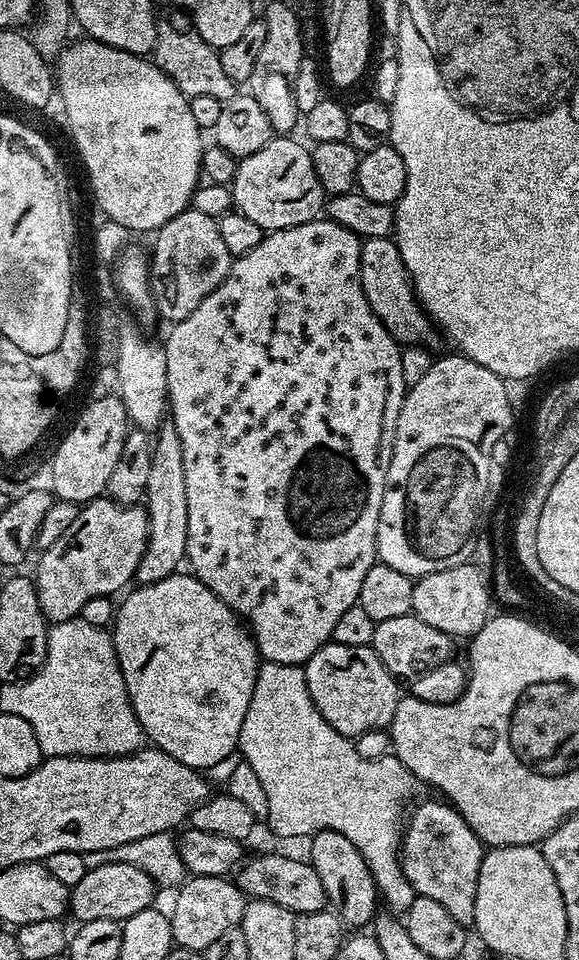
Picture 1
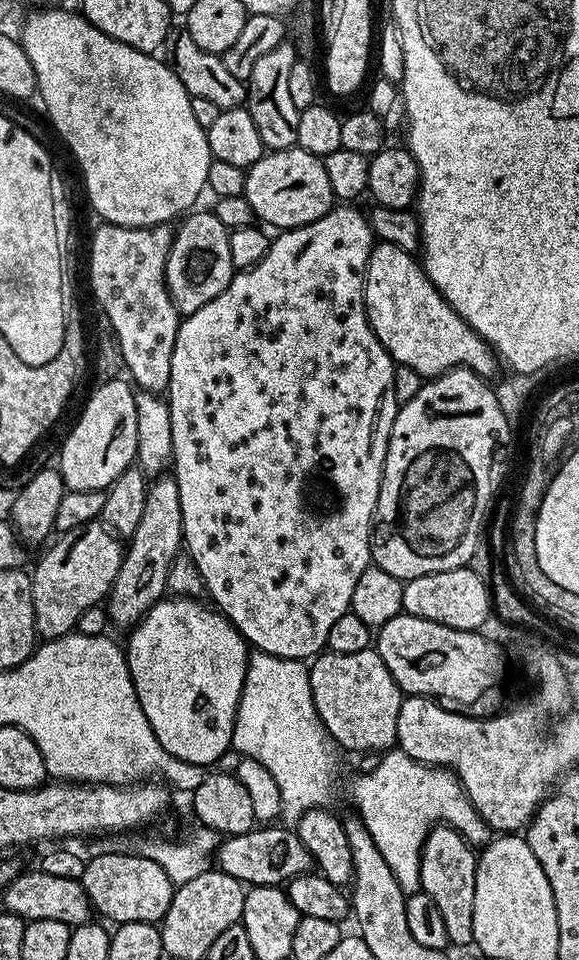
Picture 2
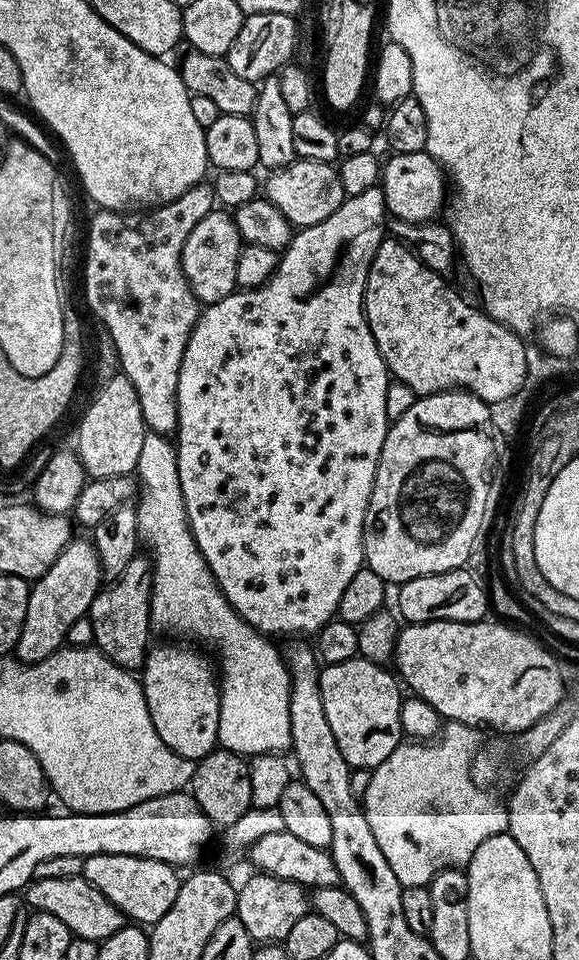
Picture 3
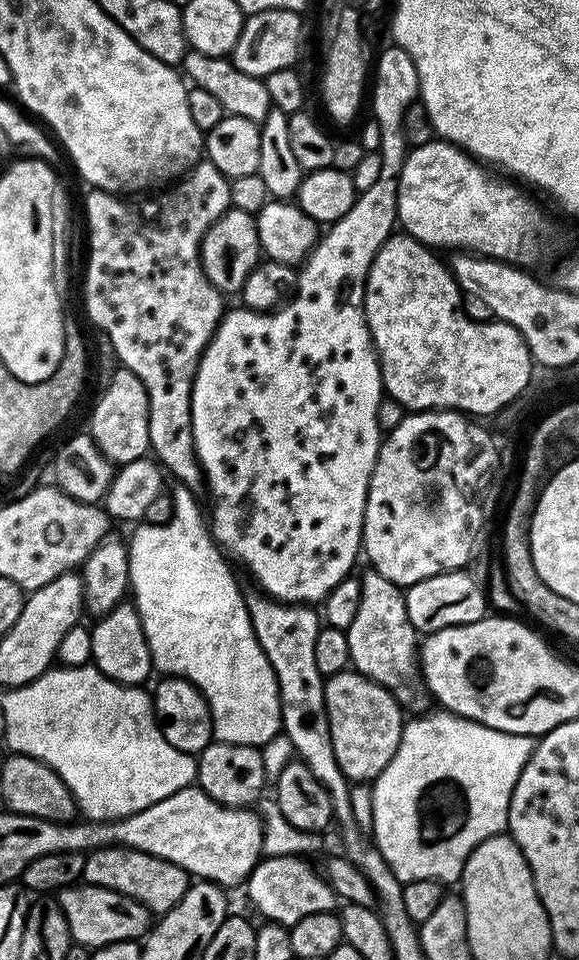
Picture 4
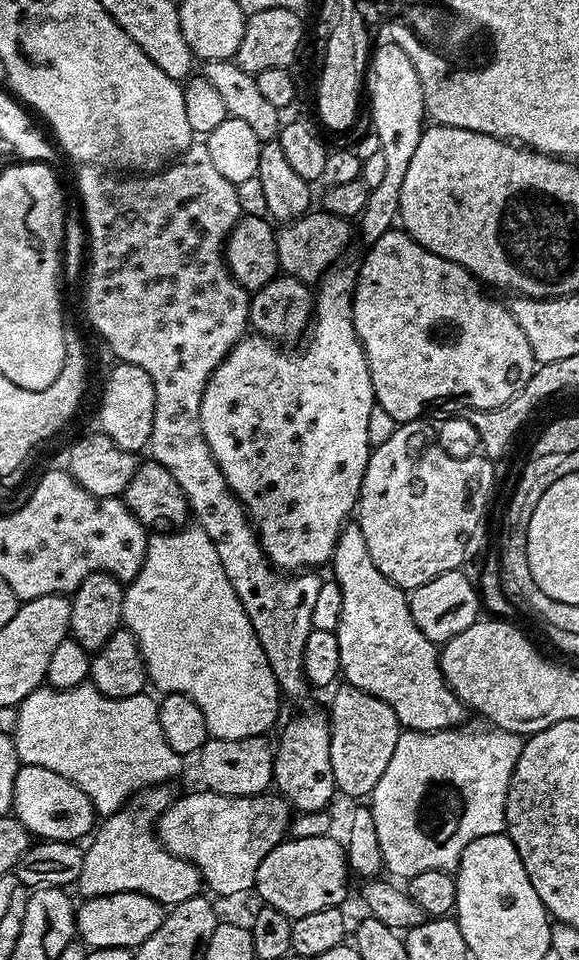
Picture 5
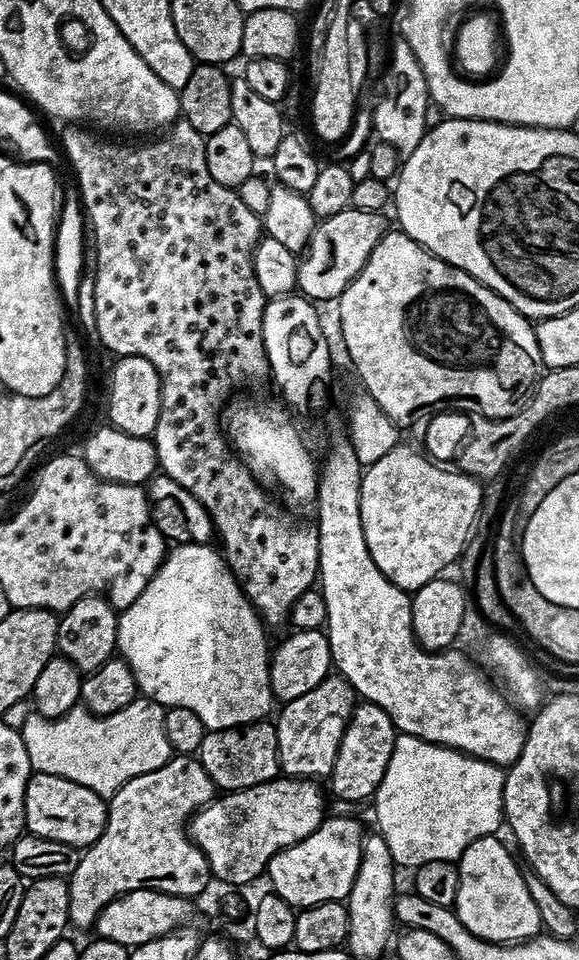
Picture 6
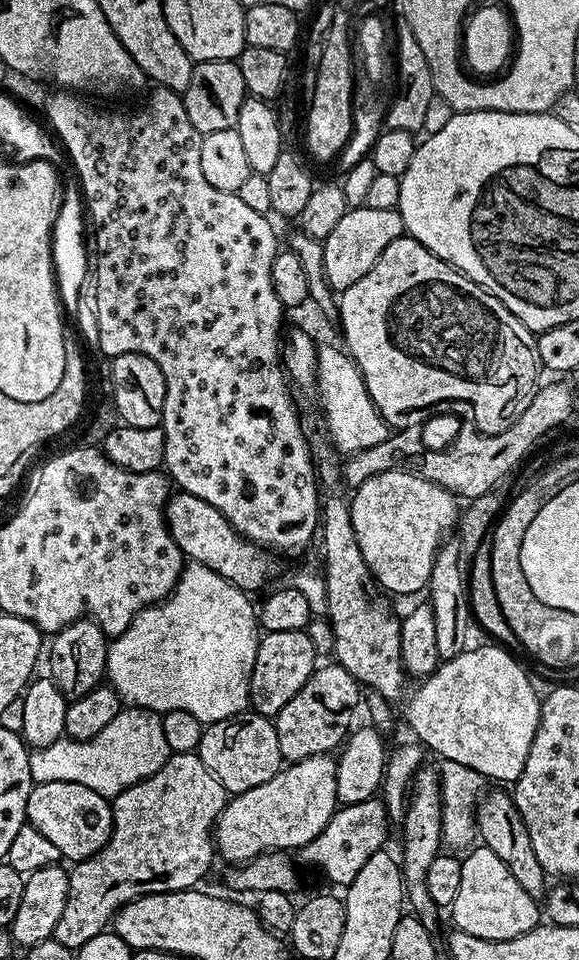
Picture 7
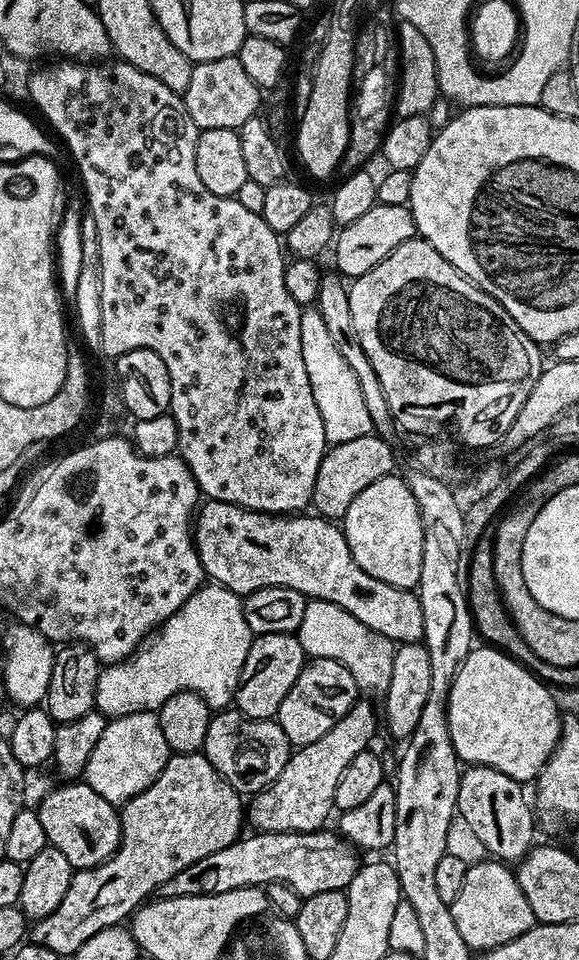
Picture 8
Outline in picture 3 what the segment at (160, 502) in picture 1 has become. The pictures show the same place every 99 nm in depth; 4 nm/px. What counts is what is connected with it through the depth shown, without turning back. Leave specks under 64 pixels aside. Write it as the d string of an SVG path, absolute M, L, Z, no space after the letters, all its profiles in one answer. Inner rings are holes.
M138 554L122 570L122 574L107 586L101 587L100 593L94 598L87 617L93 622L93 638L95 647L100 649L110 662L122 666L127 672L135 673L143 669L144 660L148 657L150 643L148 644L148 631L153 631L152 623L152 561L147 555Z

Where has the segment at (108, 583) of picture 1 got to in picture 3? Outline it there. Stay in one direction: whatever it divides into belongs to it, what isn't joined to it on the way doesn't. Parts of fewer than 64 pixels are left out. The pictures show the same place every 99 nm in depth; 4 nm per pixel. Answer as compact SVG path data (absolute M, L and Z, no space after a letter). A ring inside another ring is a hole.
M73 538L64 547L62 554L54 558L54 566L50 566L50 570L46 570L46 574L42 574L42 578L31 585L22 634L16 643L15 659L24 664L37 664L65 647L70 626L87 617L101 587L102 573L95 544L88 538Z

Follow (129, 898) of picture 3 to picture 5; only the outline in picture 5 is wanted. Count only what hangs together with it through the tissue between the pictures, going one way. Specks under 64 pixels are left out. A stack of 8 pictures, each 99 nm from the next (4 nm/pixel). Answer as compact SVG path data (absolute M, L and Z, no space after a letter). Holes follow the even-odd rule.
M164 786L141 788L127 804L95 829L92 845L84 848L82 874L78 881L81 897L141 892L160 904L171 906L201 895L205 882L200 877L199 868L189 860L167 852L157 832L160 815L174 799L173 793L166 789Z

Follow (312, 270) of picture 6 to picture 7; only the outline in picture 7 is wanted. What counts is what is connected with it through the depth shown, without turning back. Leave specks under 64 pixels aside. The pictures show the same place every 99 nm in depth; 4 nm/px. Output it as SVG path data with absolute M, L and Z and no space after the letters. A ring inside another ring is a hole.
M363 206L349 207L346 214L338 221L338 226L322 242L324 245L324 266L326 268L326 282L330 282L333 293L345 292L362 274L369 272L382 258L382 250L390 246L398 237L405 235L404 219L396 209L374 210Z

